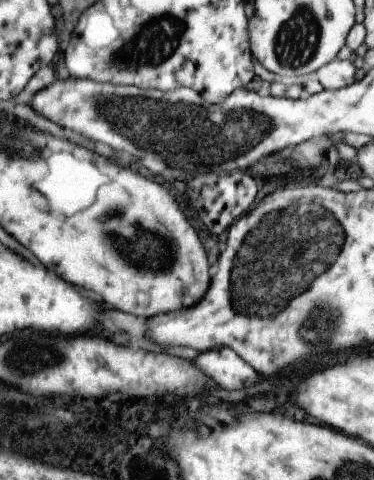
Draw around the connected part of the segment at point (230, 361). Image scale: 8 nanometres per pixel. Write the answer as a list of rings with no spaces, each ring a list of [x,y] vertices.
[[[227,347],[219,351],[199,353],[191,363],[223,389],[241,389],[257,379],[255,370]]]

